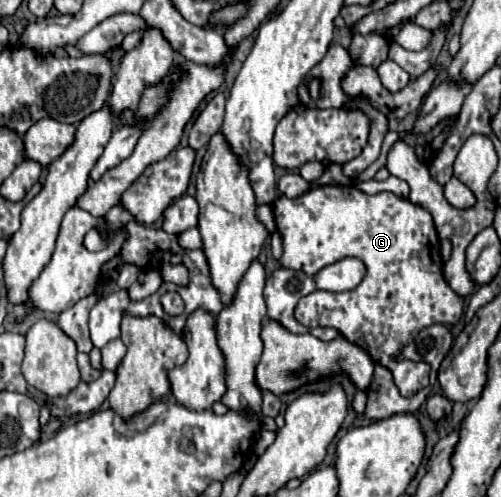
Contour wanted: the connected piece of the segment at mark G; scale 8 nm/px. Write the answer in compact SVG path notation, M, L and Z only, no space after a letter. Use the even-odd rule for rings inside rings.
M318 186L308 190L296 200L280 196L274 206L274 218L278 232L282 234L284 254L280 264L290 270L300 270L308 276L314 276L324 266L330 266L348 256L358 258L366 266L366 276L362 282L350 292L312 292L302 298L296 306L296 320L308 328L316 326L332 326L338 330L348 342L360 346L374 362L388 368L394 376L394 384L400 394L410 398L422 388L428 386L428 364L414 362L396 362L392 356L400 352L400 348L414 340L414 336L432 326L432 324L448 324L456 326L464 316L466 300L456 294L448 282L444 280L444 262L440 256L440 238L434 228L434 220L428 210L410 200L396 196L392 192L380 192L376 196L368 196L360 192L356 186Z

